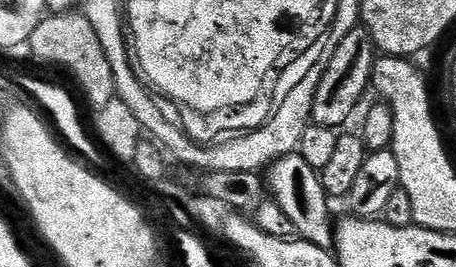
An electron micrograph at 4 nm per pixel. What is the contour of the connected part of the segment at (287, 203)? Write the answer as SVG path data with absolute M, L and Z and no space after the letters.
M298 152L283 154L267 167L266 186L271 197L282 208L282 212L290 216L290 224L294 224L296 234L303 241L326 251L333 249L334 218L332 222L332 214L328 211L330 199L322 188L318 171L310 168L310 164L306 164L306 160L302 160Z

